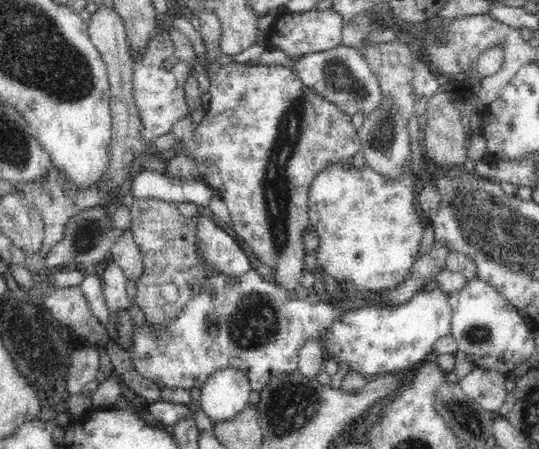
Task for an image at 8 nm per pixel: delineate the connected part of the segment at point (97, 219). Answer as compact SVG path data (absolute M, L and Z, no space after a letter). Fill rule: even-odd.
M100 206L81 211L79 215L73 215L69 219L69 225L64 227L64 235L46 256L45 265L47 267L57 267L57 265L73 265L78 270L94 267L100 261L106 259L107 253L114 247L124 230L114 225L112 217L105 213L105 209Z

